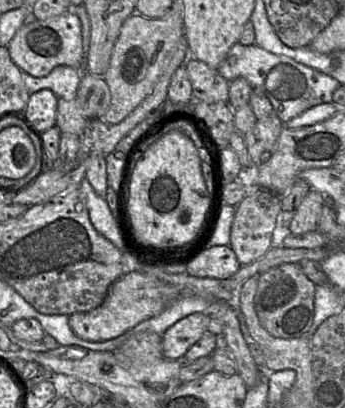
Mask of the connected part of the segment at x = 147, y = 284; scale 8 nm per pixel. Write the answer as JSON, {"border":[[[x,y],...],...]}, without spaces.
{"border":[[[133,271],[123,274],[111,284],[99,307],[86,313],[70,315],[68,323],[73,333],[80,339],[103,342],[124,334],[144,320],[158,316],[179,296],[174,287],[170,287],[156,277]]]}

